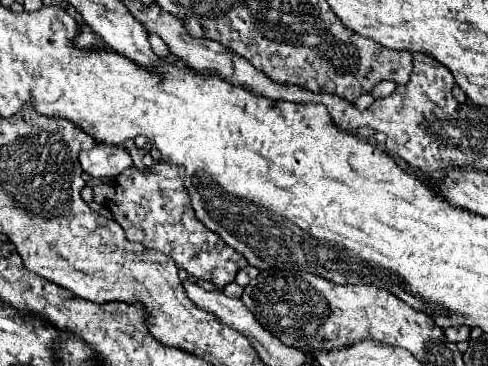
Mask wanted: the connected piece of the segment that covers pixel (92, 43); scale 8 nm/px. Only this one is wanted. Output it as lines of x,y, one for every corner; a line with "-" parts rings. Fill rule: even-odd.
82,23
82,27
80,27
80,35
76,37
76,45
88,49
88,47
100,47
100,45
104,45
104,41
102,41
100,37
96,37
96,35
92,33
92,29
88,29
88,25

